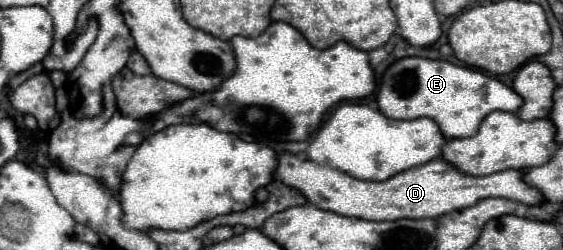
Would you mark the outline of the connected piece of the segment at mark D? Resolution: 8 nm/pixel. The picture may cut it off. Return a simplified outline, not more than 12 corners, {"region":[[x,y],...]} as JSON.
{"region":[[282,153],[276,179],[326,211],[438,219],[504,197],[546,199],[518,169],[484,177],[442,157],[360,181]]}

